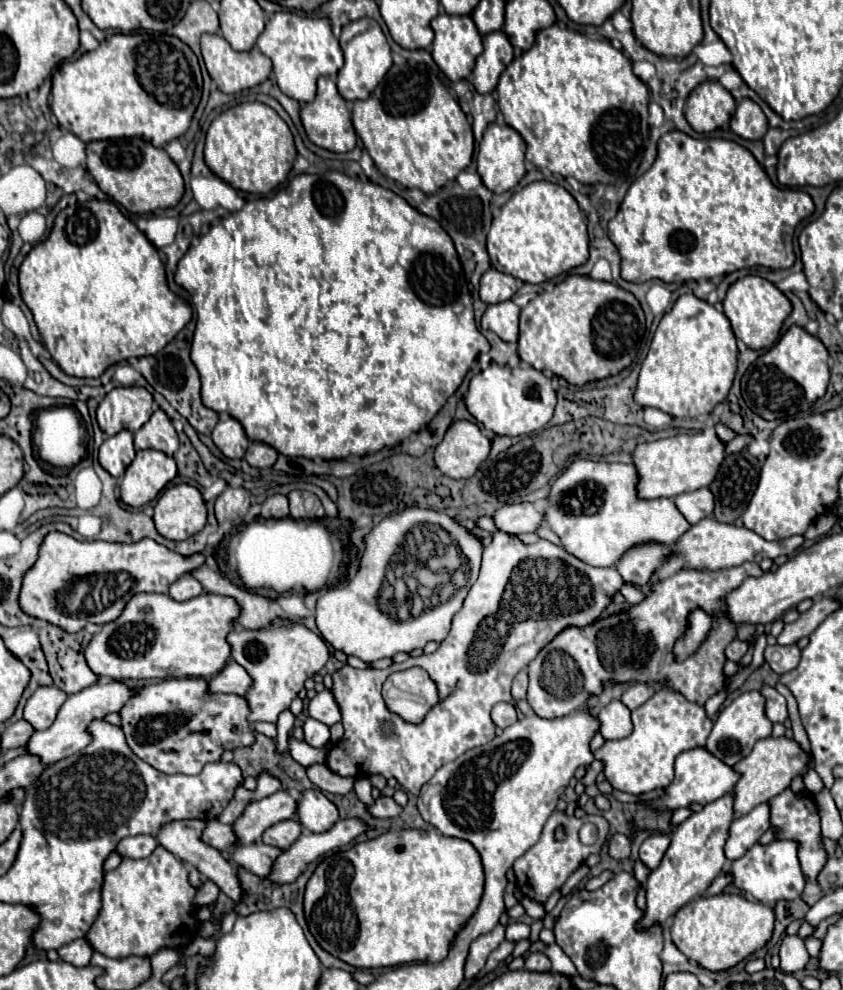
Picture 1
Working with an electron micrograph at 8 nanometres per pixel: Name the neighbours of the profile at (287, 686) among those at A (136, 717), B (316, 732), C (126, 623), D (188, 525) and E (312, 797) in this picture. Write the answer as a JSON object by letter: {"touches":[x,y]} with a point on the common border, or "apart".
{"A":{"touches":[250,709]},"B":"apart","C":{"touches":[228,642]},"D":"apart","E":"apart"}

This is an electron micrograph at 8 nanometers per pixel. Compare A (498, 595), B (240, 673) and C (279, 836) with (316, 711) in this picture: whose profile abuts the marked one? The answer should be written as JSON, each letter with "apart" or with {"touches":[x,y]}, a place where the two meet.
{"A":{"touches":[338,705]},"B":"apart","C":"apart"}

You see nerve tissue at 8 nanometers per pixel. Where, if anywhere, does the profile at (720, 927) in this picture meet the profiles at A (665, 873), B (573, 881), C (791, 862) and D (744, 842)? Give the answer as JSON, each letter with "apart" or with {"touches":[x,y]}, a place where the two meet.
{"A":{"touches":[682,906]},"B":"apart","C":{"touches":[758,902]},"D":"apart"}

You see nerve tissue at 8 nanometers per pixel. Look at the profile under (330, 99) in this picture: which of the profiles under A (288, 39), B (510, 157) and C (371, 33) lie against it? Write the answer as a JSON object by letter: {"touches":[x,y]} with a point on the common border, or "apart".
{"A":{"touches":[316,88]},"B":"apart","C":{"touches":[338,90]}}

